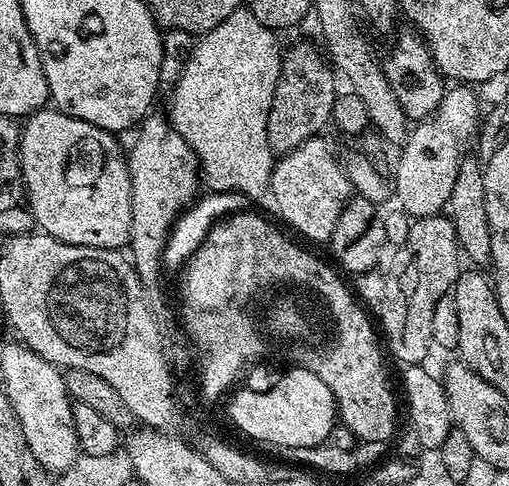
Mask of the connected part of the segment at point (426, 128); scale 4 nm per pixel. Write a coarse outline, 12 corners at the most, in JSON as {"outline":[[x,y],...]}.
{"outline":[[467,86],[402,141],[393,196],[408,217],[446,209],[459,140],[476,135],[479,100]]}

